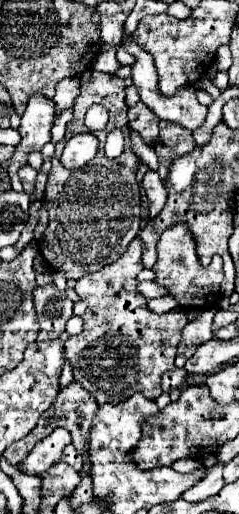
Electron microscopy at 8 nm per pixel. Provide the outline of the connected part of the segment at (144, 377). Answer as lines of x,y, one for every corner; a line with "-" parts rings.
135,238
117,262
107,264
99,272
83,276
75,286
75,292
79,294
79,298
87,302
87,310
83,316
83,332
77,336
69,336
69,340
65,342
65,358
73,366
75,380
81,382
95,396
99,404
105,404
105,402
117,404
119,400
127,400
127,396
135,392
143,392
143,396
147,396
149,400
155,400
163,392
161,376
177,368
173,360
177,354
177,344
181,340
181,330
187,324
185,310
173,308
165,314
155,314
147,308
147,298
137,292
137,284
139,284
137,274
143,270
141,250
143,250
143,242

